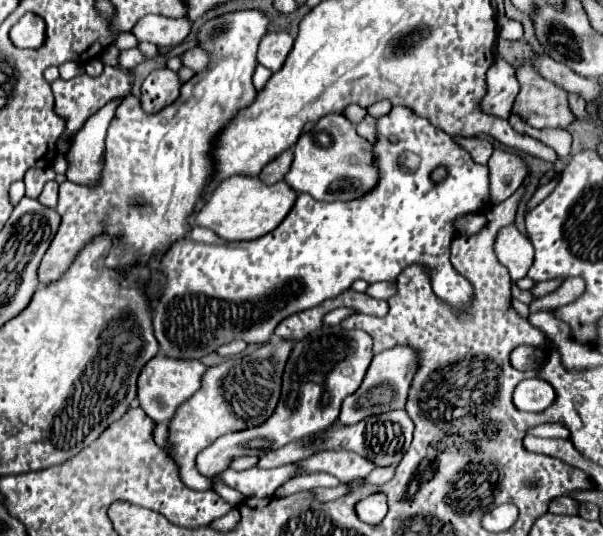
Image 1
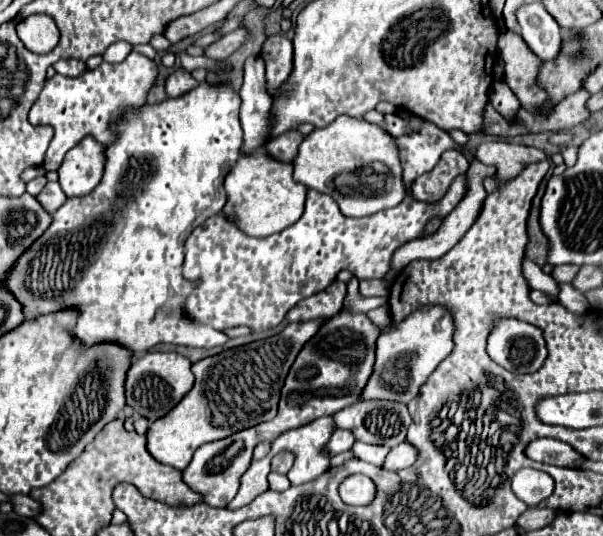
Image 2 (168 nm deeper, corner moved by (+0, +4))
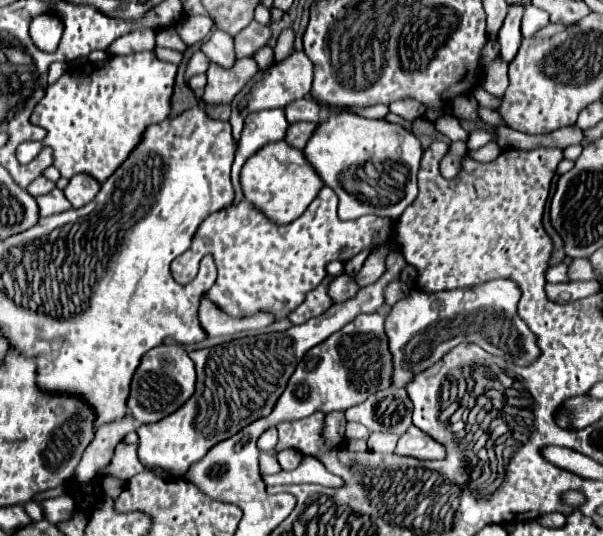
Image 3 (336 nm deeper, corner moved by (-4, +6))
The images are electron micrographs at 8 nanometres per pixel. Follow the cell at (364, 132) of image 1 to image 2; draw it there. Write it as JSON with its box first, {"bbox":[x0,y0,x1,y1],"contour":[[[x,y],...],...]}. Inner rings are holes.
{"bbox":[382,114,408,136],"contour":[[[384,114],[384,124],[382,124],[384,132],[390,136],[400,136],[400,132],[404,132],[404,128],[408,128],[408,124],[404,124],[404,120],[400,120],[396,114]]]}

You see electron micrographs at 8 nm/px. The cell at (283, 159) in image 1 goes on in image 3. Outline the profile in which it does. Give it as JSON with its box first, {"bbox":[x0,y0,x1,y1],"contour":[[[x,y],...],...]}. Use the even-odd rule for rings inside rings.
{"bbox":[286,122,318,150],"contour":[[[296,122],[288,128],[288,134],[286,134],[286,142],[298,150],[302,150],[306,146],[306,142],[310,140],[310,136],[314,134],[318,124],[314,122]]]}

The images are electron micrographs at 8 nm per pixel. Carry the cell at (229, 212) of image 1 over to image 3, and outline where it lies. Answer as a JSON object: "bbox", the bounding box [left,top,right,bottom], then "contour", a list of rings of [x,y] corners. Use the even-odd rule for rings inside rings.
{"bbox":[240,140,324,224],"contour":[[[284,140],[266,144],[254,156],[246,160],[240,172],[240,182],[244,190],[244,198],[258,206],[272,222],[290,224],[310,206],[316,194],[322,190],[324,182],[316,174],[316,170],[308,164],[302,150],[288,146]]]}

